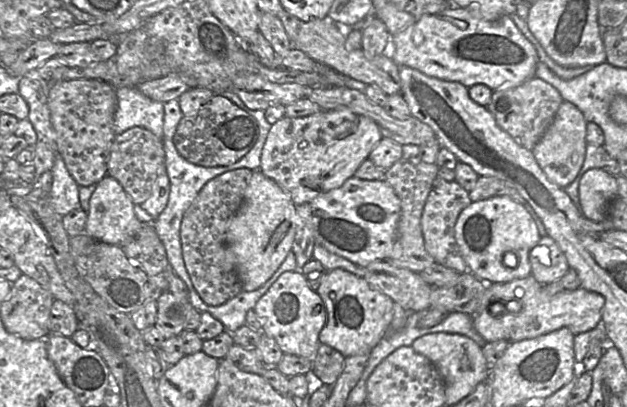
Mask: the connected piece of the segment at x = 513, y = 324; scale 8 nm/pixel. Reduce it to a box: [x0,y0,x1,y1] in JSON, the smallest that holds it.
[472,275,605,343]

